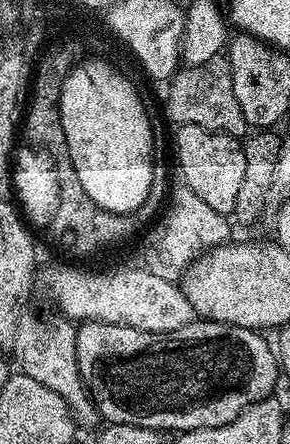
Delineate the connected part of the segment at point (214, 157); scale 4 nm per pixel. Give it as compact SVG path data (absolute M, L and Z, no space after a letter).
M177 125L174 131L174 156L182 171L181 183L196 190L204 203L217 212L233 213L244 179L244 150L235 137L204 130L204 126Z

